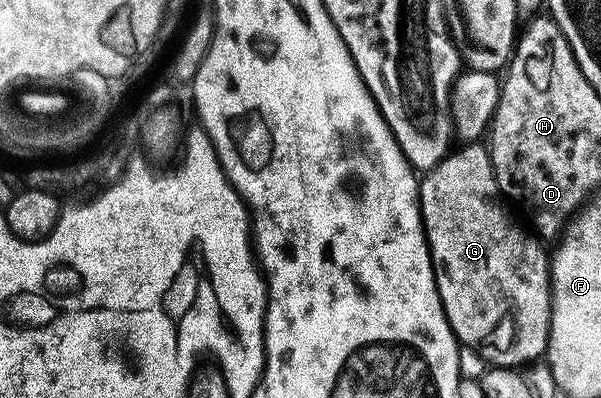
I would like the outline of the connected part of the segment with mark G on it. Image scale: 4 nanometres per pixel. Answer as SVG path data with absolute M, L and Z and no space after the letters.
M469 141L456 149L450 150L444 159L440 159L434 167L424 172L419 183L419 198L421 201L421 224L425 227L425 240L429 243L429 255L433 259L433 280L437 283L437 292L445 310L445 316L453 334L464 346L471 347L481 355L486 364L496 367L517 369L520 363L529 363L546 354L549 346L549 324L553 317L553 297L551 294L551 259L541 246L542 240L536 234L524 231L515 220L509 216L504 207L501 190L497 187L497 178L493 172L493 162L489 156L488 146L481 141Z

